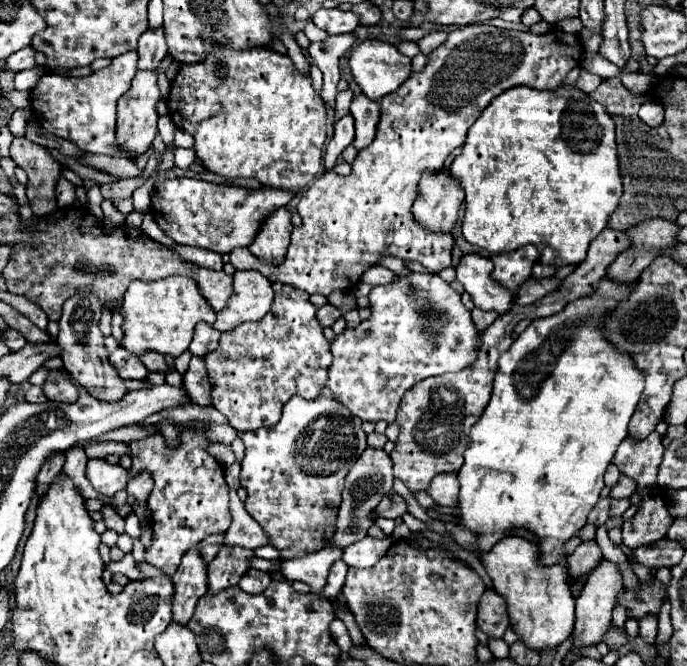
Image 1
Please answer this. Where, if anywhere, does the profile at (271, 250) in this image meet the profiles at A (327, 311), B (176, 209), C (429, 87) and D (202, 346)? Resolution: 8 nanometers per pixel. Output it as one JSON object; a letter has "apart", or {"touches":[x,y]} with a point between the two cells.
{"A":"apart","B":{"touches":[261,222]},"C":{"touches":[269,260]},"D":"apart"}

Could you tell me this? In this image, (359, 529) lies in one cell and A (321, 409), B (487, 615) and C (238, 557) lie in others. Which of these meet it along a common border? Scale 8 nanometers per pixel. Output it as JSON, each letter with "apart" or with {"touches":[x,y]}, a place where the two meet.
{"A":{"touches":[341,494]},"B":"apart","C":"apart"}

